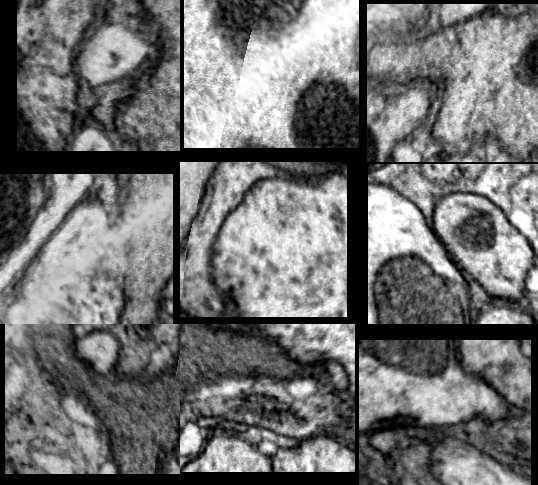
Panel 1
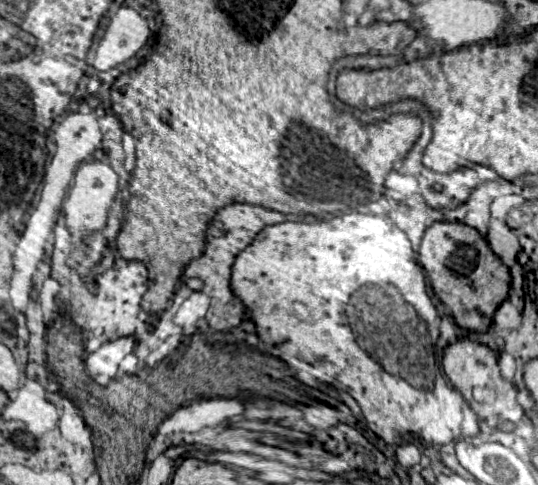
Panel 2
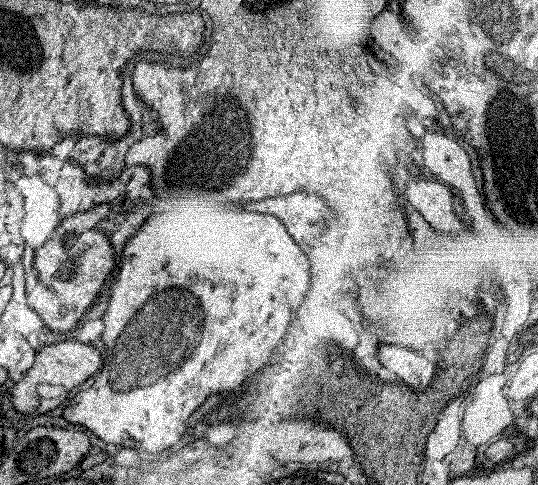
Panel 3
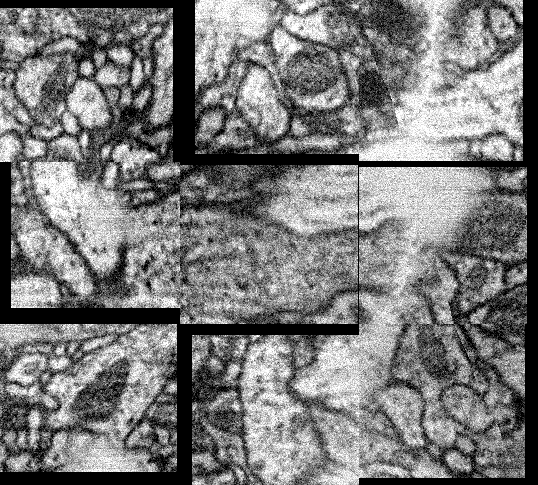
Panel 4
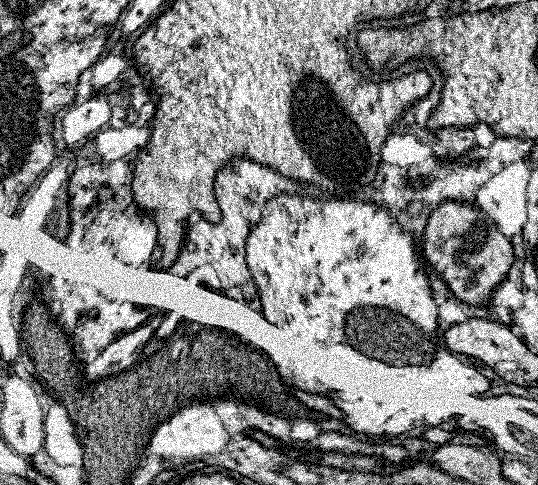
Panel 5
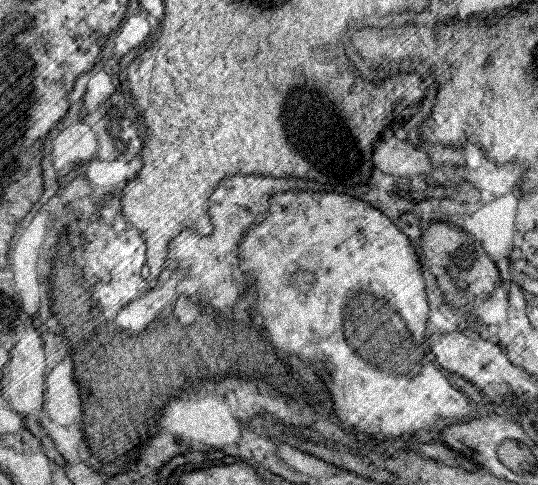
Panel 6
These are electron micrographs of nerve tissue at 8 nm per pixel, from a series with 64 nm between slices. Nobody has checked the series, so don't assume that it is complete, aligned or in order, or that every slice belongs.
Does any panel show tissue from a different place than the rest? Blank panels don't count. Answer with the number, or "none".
4

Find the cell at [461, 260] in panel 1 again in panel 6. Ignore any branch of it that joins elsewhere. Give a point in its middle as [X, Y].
[465, 270]

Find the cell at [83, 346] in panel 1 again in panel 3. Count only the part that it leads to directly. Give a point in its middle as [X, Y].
[412, 371]

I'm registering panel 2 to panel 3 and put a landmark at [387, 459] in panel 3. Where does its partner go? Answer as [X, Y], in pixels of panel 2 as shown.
[124, 442]

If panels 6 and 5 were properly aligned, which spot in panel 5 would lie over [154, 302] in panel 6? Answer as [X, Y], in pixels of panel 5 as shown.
[155, 321]

